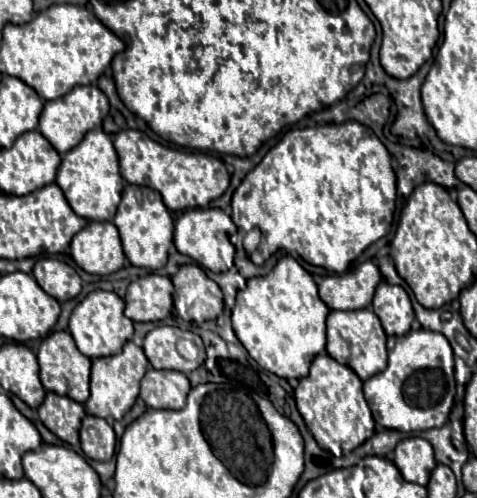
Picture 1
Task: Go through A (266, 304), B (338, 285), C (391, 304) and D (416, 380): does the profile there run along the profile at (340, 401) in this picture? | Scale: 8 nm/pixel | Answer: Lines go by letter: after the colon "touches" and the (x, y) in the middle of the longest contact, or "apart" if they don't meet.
A: touches (310, 363)
B: apart
C: apart
D: touches (367, 404)

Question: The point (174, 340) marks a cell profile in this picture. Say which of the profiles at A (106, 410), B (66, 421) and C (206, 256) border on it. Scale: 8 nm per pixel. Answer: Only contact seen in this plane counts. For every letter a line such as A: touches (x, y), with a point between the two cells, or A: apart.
A: touches (145, 354)
B: apart
C: apart

